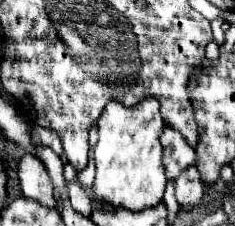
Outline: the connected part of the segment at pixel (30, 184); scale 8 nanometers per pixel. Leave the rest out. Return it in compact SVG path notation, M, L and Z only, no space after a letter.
M25 155L19 161L19 181L21 181L21 189L23 195L27 199L33 199L37 203L41 203L47 209L55 209L55 197L53 197L53 185L49 179L49 173L45 169L45 165L33 157L33 155Z

